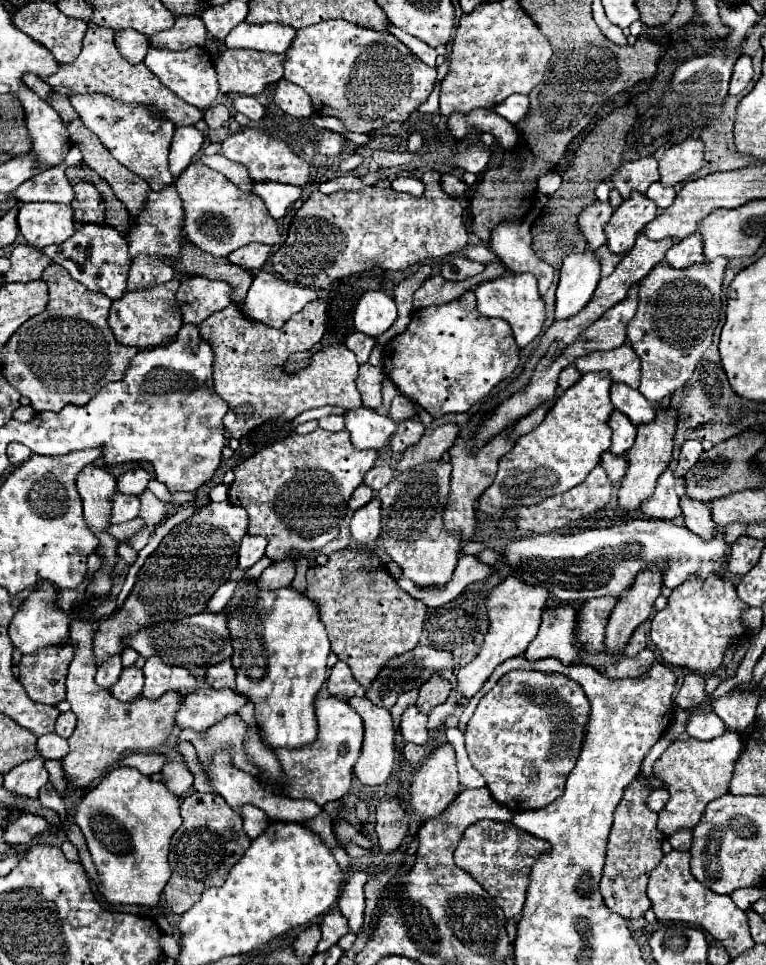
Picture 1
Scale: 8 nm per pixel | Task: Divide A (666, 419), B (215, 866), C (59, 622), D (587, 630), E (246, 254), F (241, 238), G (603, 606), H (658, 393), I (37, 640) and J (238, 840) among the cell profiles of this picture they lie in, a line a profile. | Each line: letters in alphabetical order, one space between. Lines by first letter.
A
B J
C I
D G
E
F
H

